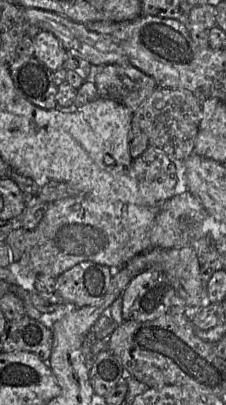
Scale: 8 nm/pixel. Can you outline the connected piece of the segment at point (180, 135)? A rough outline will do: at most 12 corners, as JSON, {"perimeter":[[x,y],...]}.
{"perimeter":[[156,87],[133,112],[149,146],[186,160],[202,120],[188,90]]}

